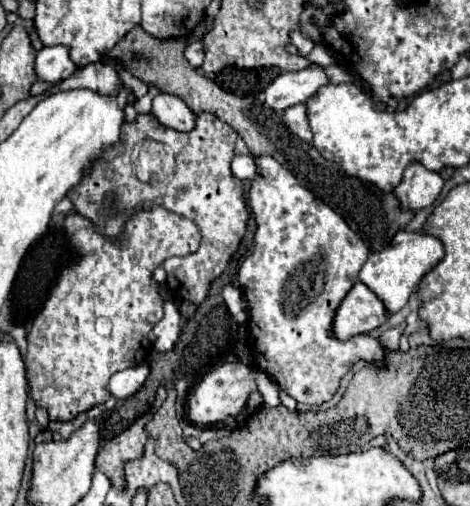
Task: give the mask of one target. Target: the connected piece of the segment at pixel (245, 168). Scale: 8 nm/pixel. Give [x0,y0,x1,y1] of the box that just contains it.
[231,155,256,180]

